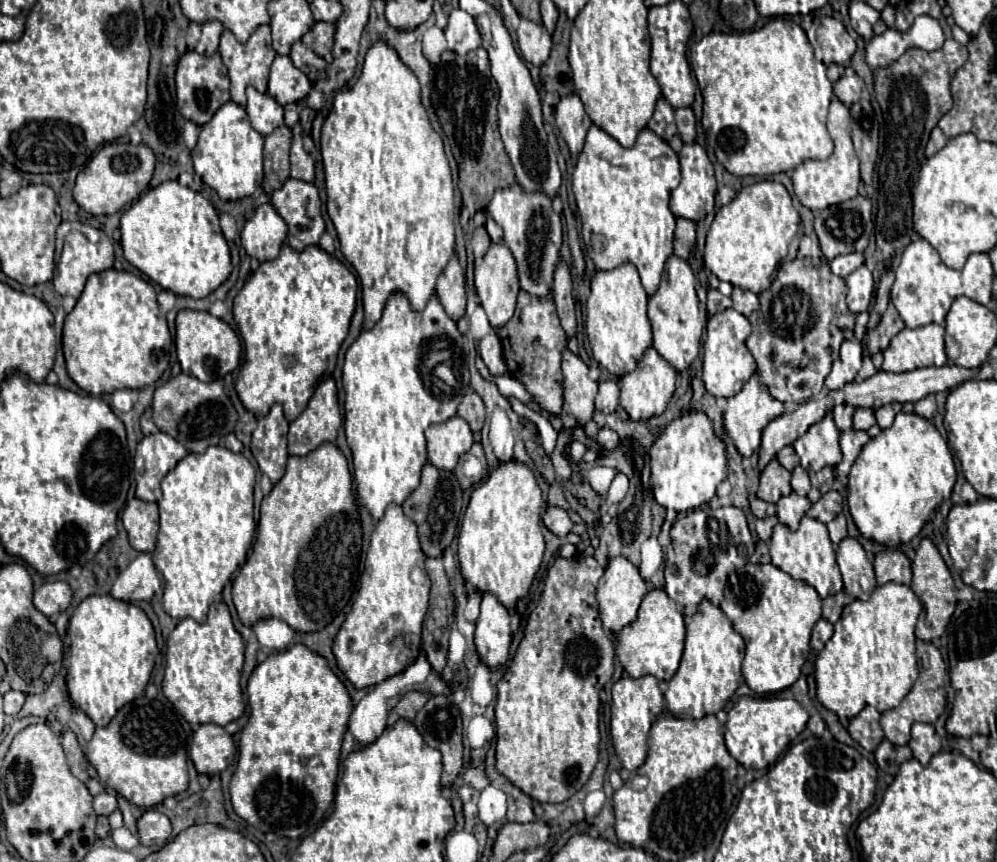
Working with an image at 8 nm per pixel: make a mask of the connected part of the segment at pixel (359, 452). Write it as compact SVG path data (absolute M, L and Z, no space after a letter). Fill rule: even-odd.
M393 294L385 304L381 320L371 330L363 330L359 334L359 338L347 350L345 364L343 364L343 388L345 388L345 434L347 434L347 444L353 452L353 480L355 480L355 486L357 486L357 498L369 510L369 514L373 516L373 522L377 524L383 518L385 508L389 504L403 504L409 498L409 494L419 486L419 476L421 476L421 470L427 462L425 428L429 428L431 424L443 424L449 418L453 418L457 414L457 404L463 400L463 394L469 388L469 368L465 364L465 354L463 354L463 336L459 334L457 324L451 318L447 318L443 306L439 306L439 300L435 296L429 300L429 304L423 312L413 312L403 294ZM449 378L451 378L451 382L455 382L455 386L447 384ZM433 386L445 386L447 392L441 392L439 388L433 388Z

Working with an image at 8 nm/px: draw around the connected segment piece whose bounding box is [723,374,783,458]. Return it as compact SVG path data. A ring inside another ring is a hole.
M753 374L753 376L745 382L743 390L727 400L727 410L725 410L725 414L723 414L723 428L725 428L727 436L731 438L731 442L735 444L737 452L739 452L741 456L749 458L749 456L759 448L759 444L761 444L761 432L763 432L763 428L765 428L773 418L777 418L777 416L781 416L781 414L783 414L783 404L781 404L779 400L771 398L767 386L763 386L763 384L759 382L759 376Z

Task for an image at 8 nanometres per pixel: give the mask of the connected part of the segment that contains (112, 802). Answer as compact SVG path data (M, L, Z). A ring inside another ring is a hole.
M101 792L93 798L93 808L97 814L103 814L103 816L109 816L113 810L117 810L117 800L115 796L111 796L109 792Z

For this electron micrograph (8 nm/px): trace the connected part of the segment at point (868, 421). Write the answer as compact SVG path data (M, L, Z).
M863 408L855 410L855 418L853 418L855 430L869 430L873 424L875 424L875 412L873 410L863 410Z

